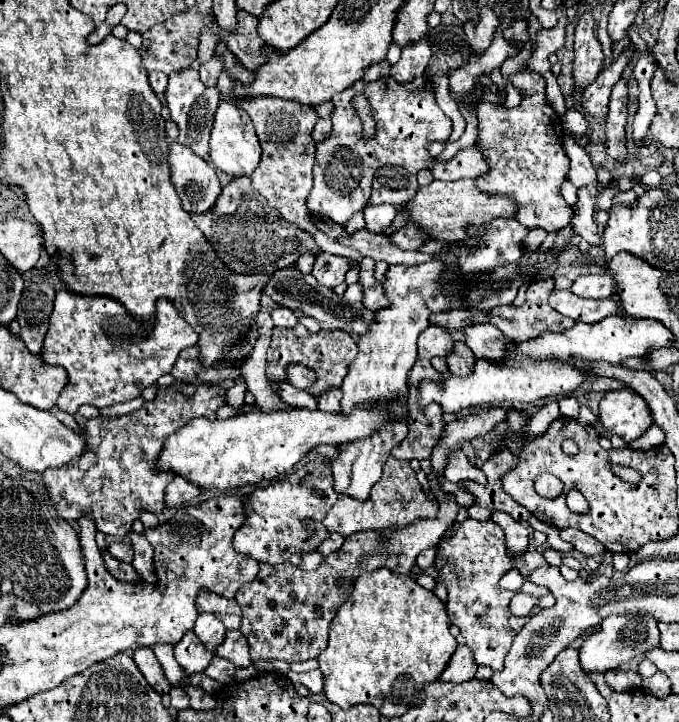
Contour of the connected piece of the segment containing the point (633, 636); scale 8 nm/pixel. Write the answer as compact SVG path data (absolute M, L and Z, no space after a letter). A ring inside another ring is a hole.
M611 615L607 619L603 619L599 629L585 635L583 645L579 647L579 663L585 671L605 673L609 669L619 669L625 663L643 659L645 653L655 647L659 647L659 629L657 629L657 621L653 617Z

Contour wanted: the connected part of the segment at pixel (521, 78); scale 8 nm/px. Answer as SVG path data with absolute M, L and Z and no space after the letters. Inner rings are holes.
M515 21L507 31L507 39L519 41L523 39L525 47L523 51L507 59L501 73L503 77L519 91L521 103L519 107L507 109L497 103L481 103L479 105L479 135L475 147L483 151L483 159L487 159L487 165L491 171L487 175L481 175L475 179L477 187L485 191L487 195L507 195L509 199L515 199L519 203L519 211L515 211L515 219L523 223L529 229L545 229L545 231L559 231L569 225L571 219L571 207L565 203L565 199L559 193L561 183L565 181L565 175L569 171L569 157L563 151L563 127L559 115L551 109L551 105L545 99L545 79L543 75L531 71L527 67L527 61L531 59L531 41L527 35L527 23Z

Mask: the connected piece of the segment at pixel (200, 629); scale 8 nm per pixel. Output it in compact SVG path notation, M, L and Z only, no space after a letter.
M199 613L193 631L209 651L215 651L219 647L219 643L223 643L223 637L227 633L223 623L219 619L215 619L213 613Z

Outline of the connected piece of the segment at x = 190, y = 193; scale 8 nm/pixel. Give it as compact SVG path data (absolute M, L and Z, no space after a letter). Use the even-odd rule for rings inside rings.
M181 143L169 145L171 183L187 211L205 213L221 193L215 169Z

